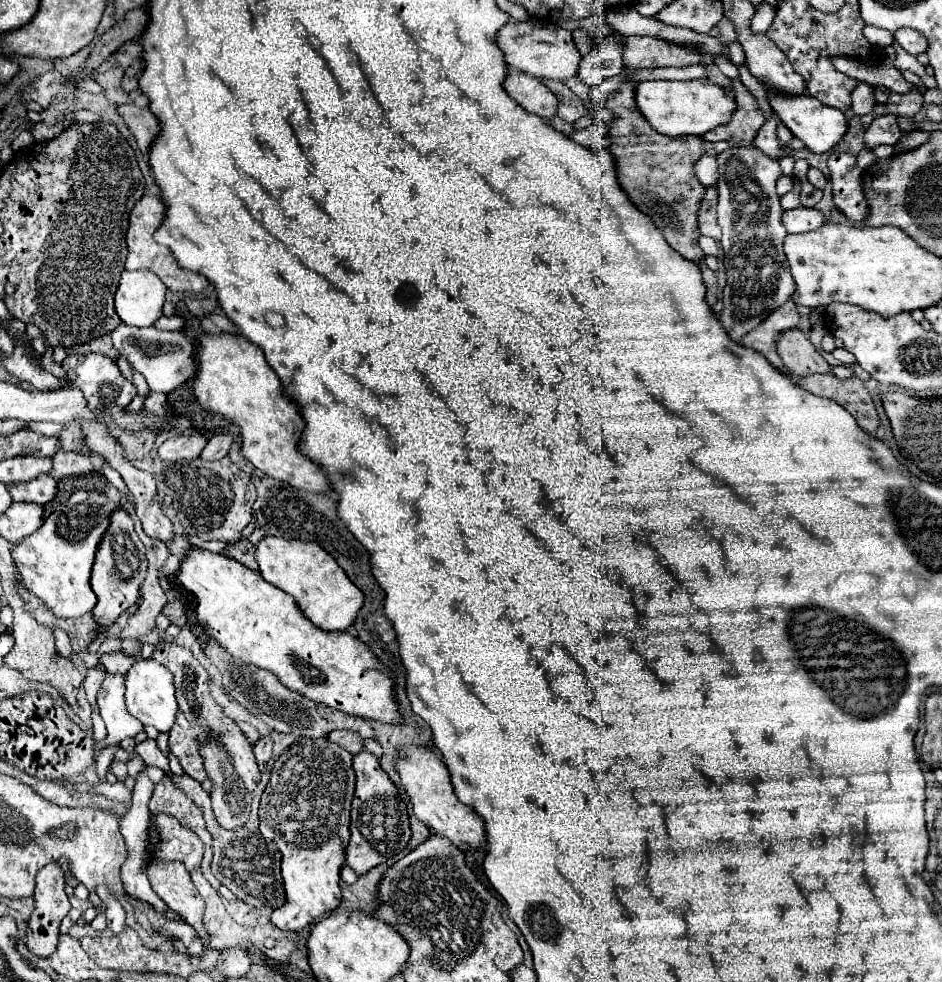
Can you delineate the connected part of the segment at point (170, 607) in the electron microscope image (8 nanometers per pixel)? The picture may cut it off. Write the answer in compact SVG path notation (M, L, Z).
M170 601L170 603L166 603L164 605L164 609L162 609L162 613L170 619L170 623L172 625L176 625L176 627L182 627L184 623L186 623L186 615L184 615L184 605L182 605L182 601Z

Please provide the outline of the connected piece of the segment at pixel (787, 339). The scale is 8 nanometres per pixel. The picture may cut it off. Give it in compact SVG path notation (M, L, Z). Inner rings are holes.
M800 329L786 331L778 339L778 353L784 367L794 377L808 377L814 373L832 373L832 365L826 363L822 353L810 343Z

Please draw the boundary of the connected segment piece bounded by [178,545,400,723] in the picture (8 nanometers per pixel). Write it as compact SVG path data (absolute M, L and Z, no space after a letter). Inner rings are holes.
M190 545L182 555L178 581L196 599L198 623L202 623L206 631L236 659L272 671L282 685L316 703L324 703L332 709L356 717L376 719L384 723L400 723L396 701L392 697L392 677L374 657L374 653L350 633L326 633L318 627L312 627L312 623L300 613L294 599L278 587L266 583L258 573L250 571L248 567L224 553L212 553Z

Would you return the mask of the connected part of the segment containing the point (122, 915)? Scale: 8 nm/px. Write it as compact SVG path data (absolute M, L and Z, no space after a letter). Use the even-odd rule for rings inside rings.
M100 885L96 887L96 893L98 897L102 899L104 907L106 907L106 921L108 921L108 929L114 931L114 933L120 933L124 929L124 921L126 921L126 911L124 907L120 905L120 901L116 897L112 897L112 893L108 891L106 885Z

